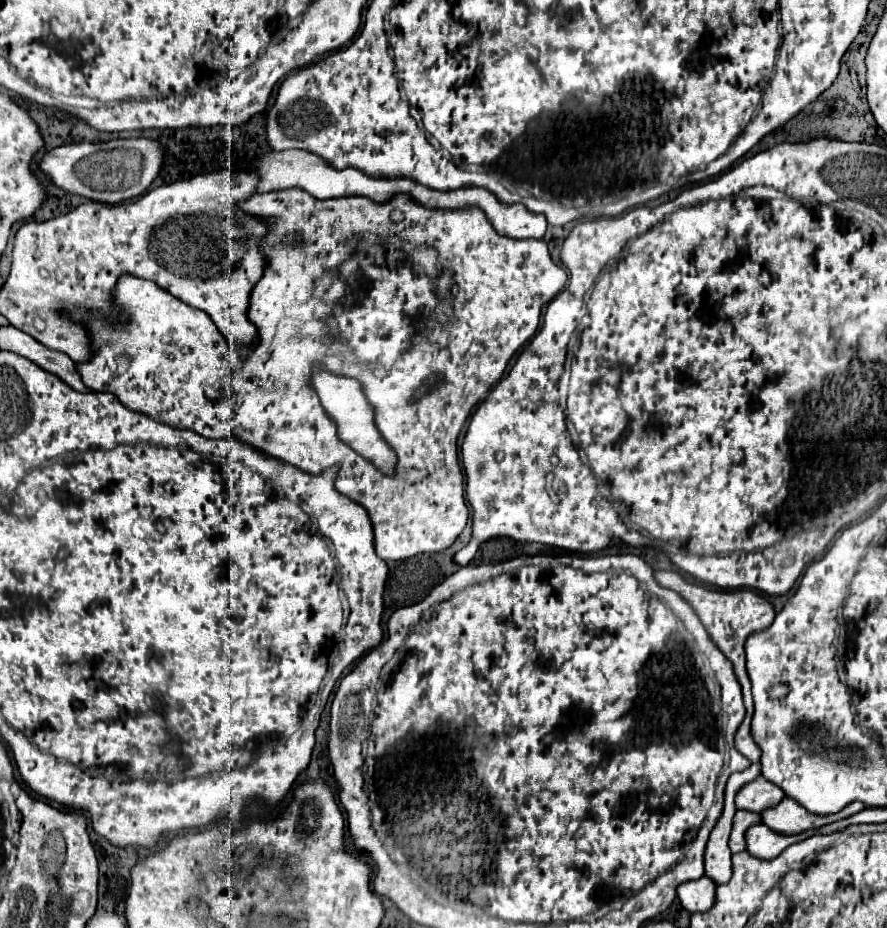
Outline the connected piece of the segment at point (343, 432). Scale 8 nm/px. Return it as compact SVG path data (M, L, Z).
M318 370L312 378L314 390L320 396L320 404L324 406L324 410L328 412L328 416L338 424L338 436L350 444L354 450L358 450L358 454L362 454L364 458L368 458L370 462L374 462L382 472L392 470L392 464L396 462L396 454L394 450L390 450L390 446L384 442L384 438L380 436L380 432L376 430L374 424L374 412L362 392L362 386L358 380L354 378L346 378L346 376L336 376L324 370Z

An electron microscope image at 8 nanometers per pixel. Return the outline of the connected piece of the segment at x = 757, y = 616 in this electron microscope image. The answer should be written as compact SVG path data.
M656 572L656 580L660 586L670 588L674 592L678 592L696 612L696 616L700 618L700 622L704 624L708 636L714 640L714 644L722 650L722 654L732 662L734 672L738 676L738 682L742 686L742 694L744 694L744 706L746 706L746 718L742 720L742 726L738 728L736 736L734 736L734 744L736 750L740 754L744 754L750 762L758 762L760 760L760 750L754 744L752 736L750 736L750 720L754 714L754 704L752 704L752 694L750 694L750 680L746 674L746 658L744 658L744 642L752 632L760 632L766 630L772 622L774 622L774 608L768 600L764 600L762 596L758 596L752 590L736 590L736 592L724 592L724 590L710 590L698 584L690 584L686 582L678 572Z

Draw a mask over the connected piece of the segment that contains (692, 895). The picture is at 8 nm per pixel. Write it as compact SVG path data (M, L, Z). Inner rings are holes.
M702 876L694 882L684 882L678 886L678 900L688 912L706 912L712 906L716 884Z

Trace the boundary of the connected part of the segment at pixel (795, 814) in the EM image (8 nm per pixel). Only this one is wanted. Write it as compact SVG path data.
M784 796L782 802L778 802L778 806L772 806L770 810L762 810L762 822L782 834L800 834L808 828L820 828L824 824L852 816L852 814L860 812L862 808L864 808L862 802L850 802L838 814L820 816L820 814L806 812L806 808L800 806L798 802L794 802L794 798Z

